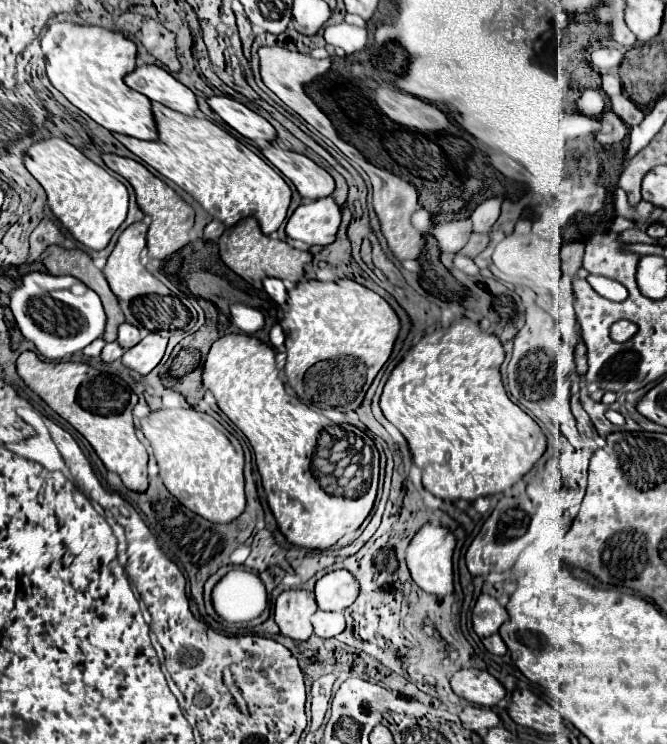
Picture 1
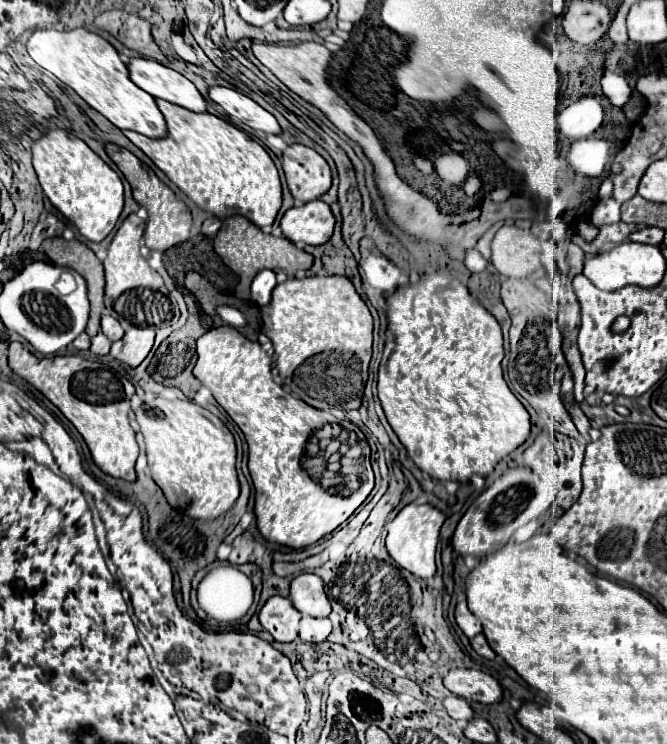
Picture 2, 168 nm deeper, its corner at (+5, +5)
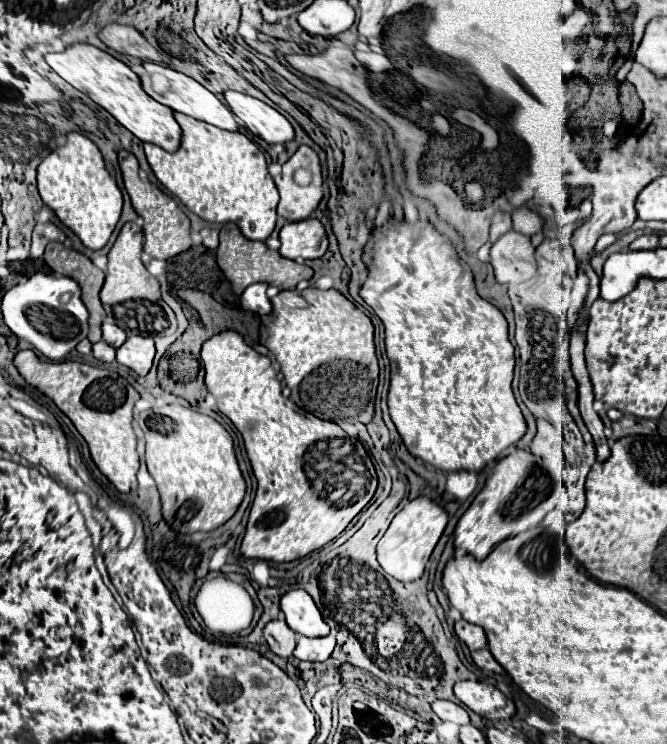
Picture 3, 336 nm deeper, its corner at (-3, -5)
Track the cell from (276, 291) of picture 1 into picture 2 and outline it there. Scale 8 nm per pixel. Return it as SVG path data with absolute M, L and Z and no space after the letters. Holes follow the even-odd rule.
M259 271L251 281L251 301L255 301L257 305L267 305L275 285L277 281L273 271Z

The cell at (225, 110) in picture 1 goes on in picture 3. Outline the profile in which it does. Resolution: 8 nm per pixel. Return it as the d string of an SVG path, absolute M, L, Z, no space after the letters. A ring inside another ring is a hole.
M225 91L229 109L245 123L245 127L265 143L287 143L295 137L291 123L263 101L237 91Z

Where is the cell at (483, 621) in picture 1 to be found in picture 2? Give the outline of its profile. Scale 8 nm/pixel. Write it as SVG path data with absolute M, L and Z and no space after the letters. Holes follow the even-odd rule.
M459 601L459 603L457 603L457 607L455 607L455 621L457 621L459 629L461 629L469 639L481 633L481 621L469 611L469 607L467 607L465 601Z

